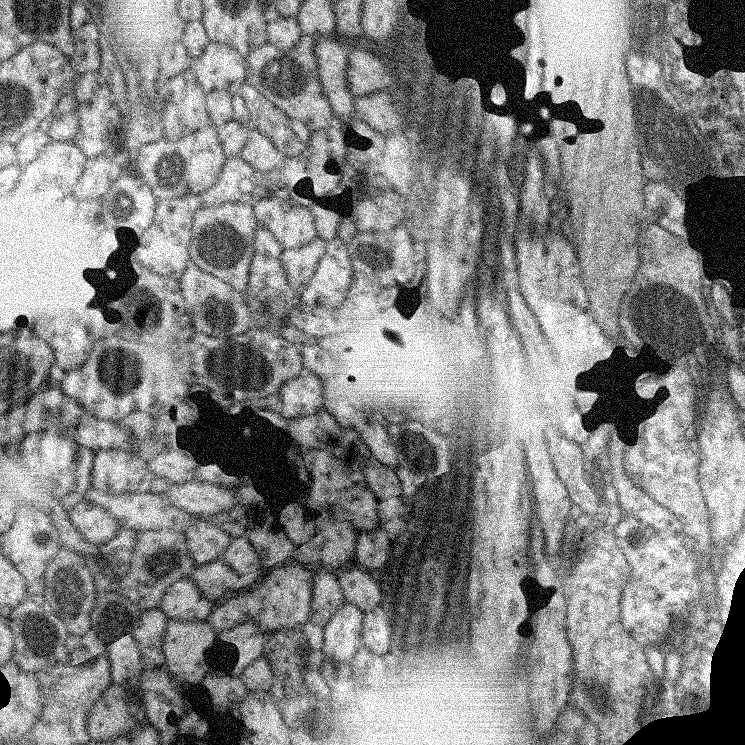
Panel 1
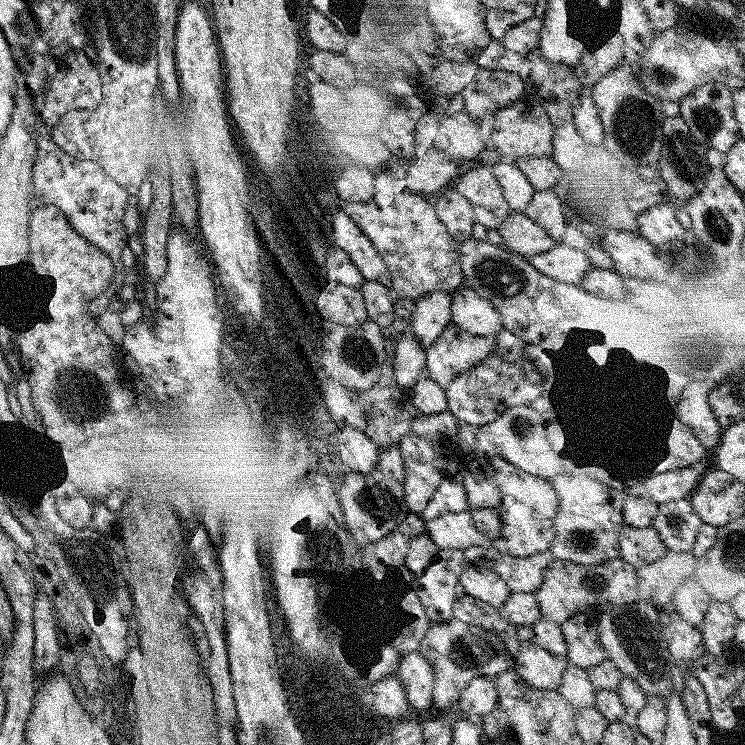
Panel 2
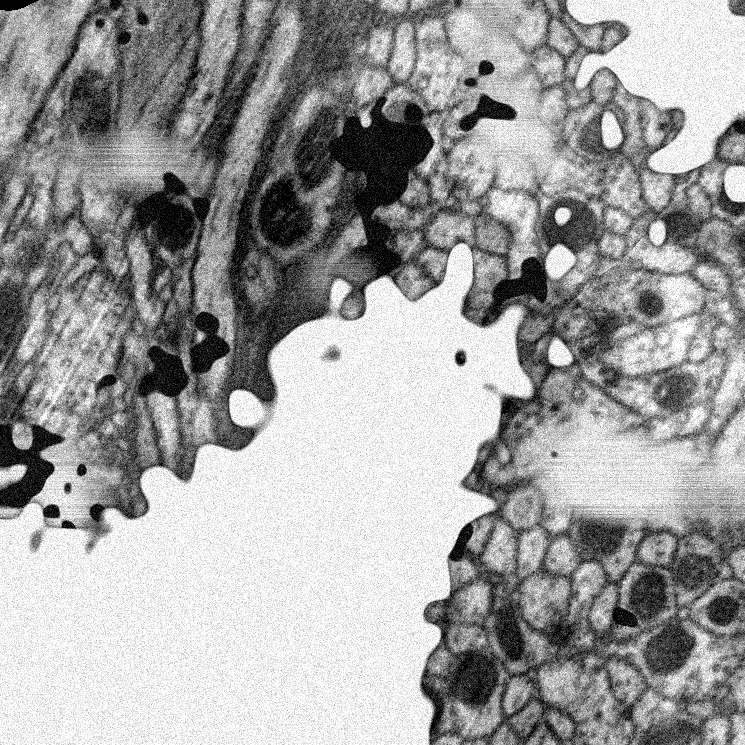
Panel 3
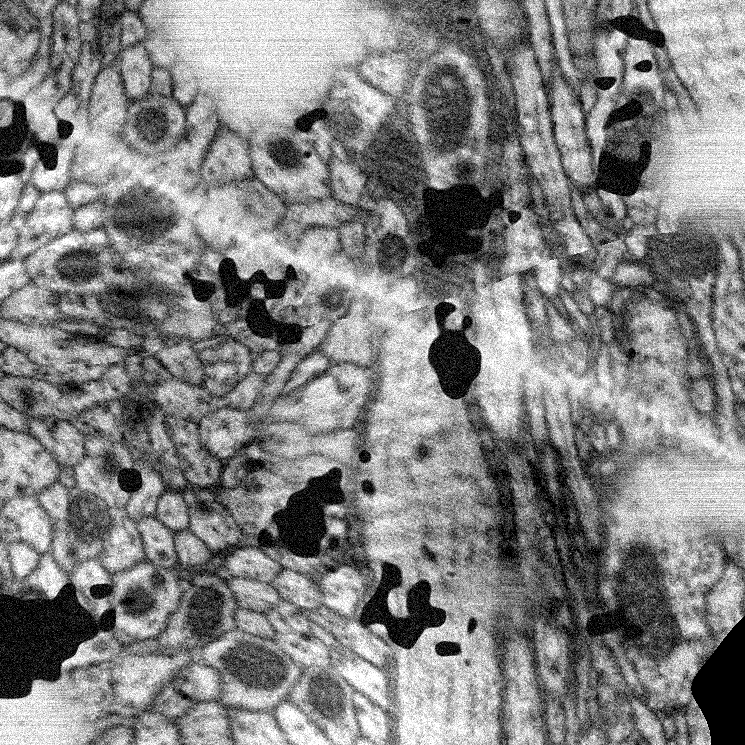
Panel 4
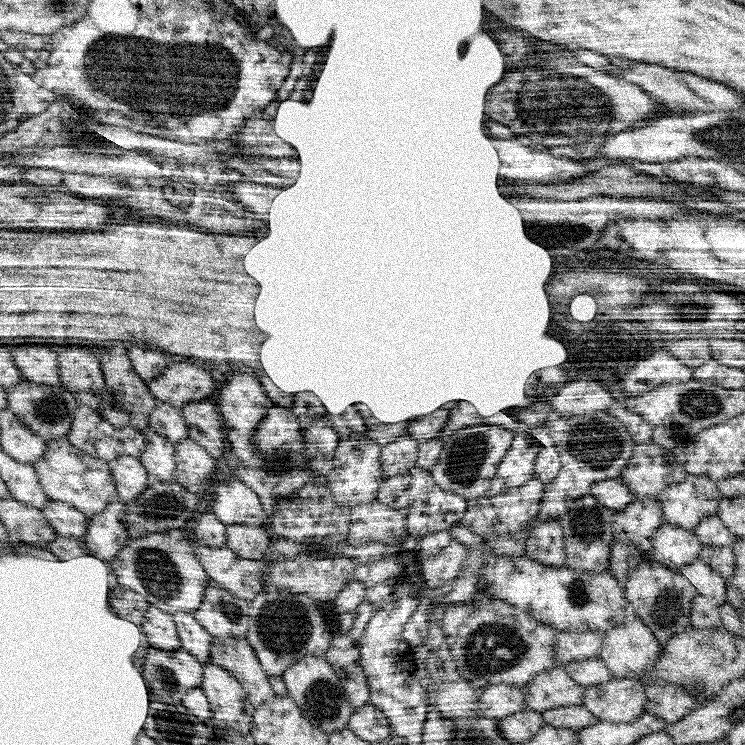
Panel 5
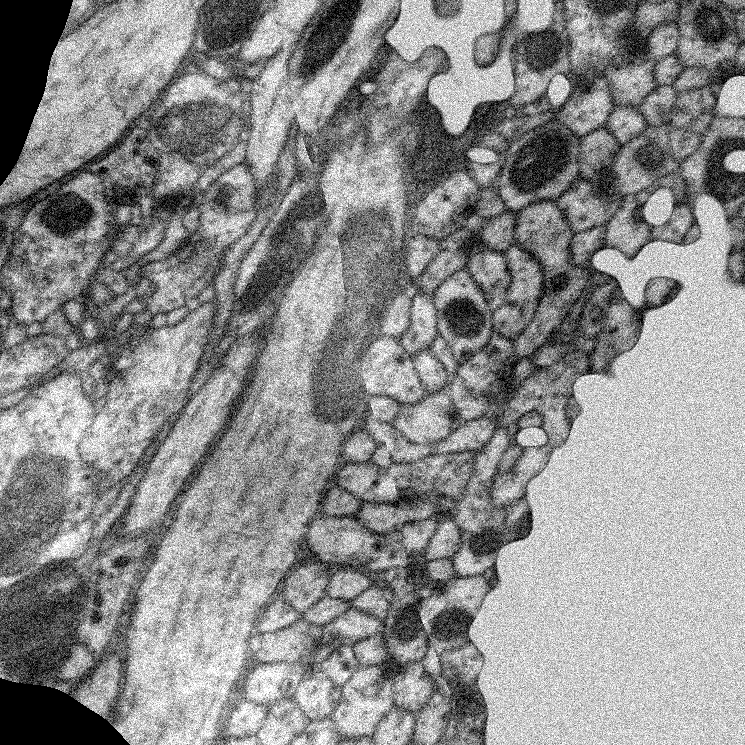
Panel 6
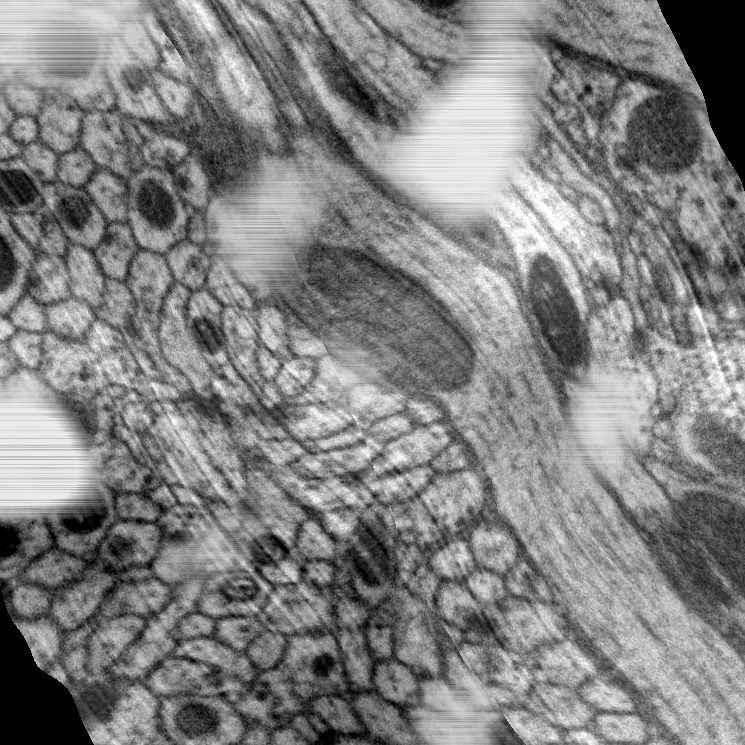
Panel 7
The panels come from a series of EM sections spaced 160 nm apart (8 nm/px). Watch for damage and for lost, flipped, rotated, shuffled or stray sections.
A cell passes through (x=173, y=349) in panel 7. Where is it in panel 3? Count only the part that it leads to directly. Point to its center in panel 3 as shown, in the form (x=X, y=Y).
(x=488, y=273)

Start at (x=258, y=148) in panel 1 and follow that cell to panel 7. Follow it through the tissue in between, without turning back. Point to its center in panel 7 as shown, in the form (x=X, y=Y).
(x=156, y=216)

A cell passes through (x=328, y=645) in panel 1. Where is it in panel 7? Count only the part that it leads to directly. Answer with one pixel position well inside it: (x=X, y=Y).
(x=490, y=546)

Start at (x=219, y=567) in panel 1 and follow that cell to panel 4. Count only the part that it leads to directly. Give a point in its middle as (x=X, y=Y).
(x=121, y=549)

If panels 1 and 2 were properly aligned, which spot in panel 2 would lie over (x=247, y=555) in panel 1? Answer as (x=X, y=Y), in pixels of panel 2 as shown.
(x=504, y=181)

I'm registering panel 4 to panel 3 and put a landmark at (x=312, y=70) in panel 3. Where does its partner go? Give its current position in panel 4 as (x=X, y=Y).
(x=459, y=63)

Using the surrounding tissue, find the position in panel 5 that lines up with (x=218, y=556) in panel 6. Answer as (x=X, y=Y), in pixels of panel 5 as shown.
(x=198, y=290)

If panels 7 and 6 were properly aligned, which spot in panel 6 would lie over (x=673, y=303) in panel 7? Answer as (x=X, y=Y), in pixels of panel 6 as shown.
(x=84, y=353)

